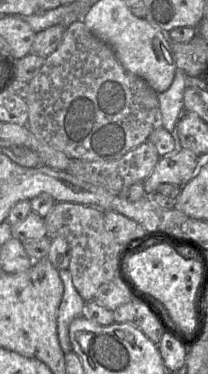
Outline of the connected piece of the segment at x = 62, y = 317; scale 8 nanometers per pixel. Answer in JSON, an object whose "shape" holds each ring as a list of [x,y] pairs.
{"shape":[[[68,269],[59,270],[59,275],[64,285],[64,294],[59,307],[57,331],[60,346],[63,352],[68,354],[73,352],[69,338],[69,326],[75,318],[83,315],[87,302],[76,290]]]}

